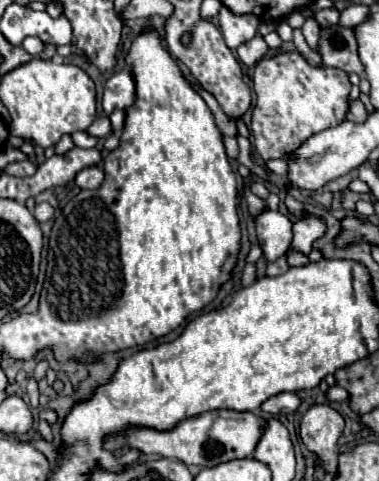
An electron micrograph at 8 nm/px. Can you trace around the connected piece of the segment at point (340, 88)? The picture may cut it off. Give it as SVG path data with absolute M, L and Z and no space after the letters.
M297 51L261 59L255 65L253 89L257 95L251 115L251 135L263 161L289 157L311 135L337 127L349 111L351 83L341 69L311 67Z

